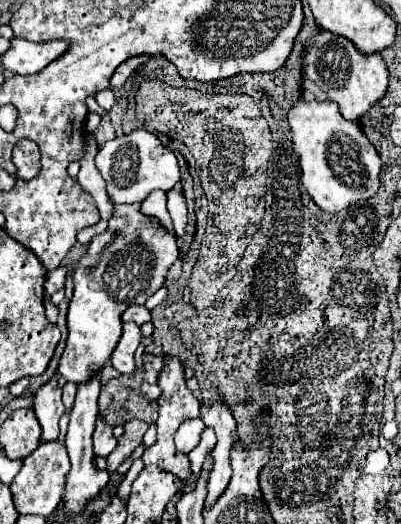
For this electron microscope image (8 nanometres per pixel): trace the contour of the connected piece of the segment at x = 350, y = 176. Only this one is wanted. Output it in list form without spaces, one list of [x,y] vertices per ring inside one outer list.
[[[300,98],[288,112],[288,122],[290,122],[290,130],[292,130],[292,144],[300,156],[300,168],[302,168],[302,182],[308,190],[308,194],[312,196],[312,200],[326,212],[340,212],[342,208],[360,202],[360,200],[368,200],[370,196],[374,196],[378,192],[380,180],[380,156],[376,152],[376,148],[372,146],[372,142],[364,136],[364,132],[358,128],[358,124],[348,122],[342,118],[338,104],[324,100],[304,100]]]

